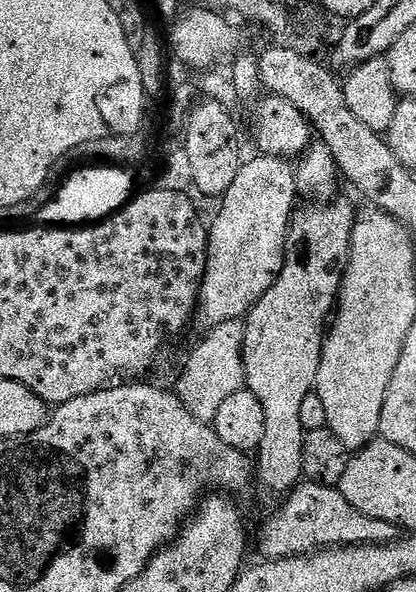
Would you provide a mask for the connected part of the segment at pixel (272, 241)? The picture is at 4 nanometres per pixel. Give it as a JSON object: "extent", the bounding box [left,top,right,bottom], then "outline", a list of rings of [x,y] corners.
{"extent":[195,154,299,328],"outline":[[[266,154],[256,157],[242,161],[239,176],[220,199],[221,211],[207,226],[207,264],[195,315],[196,325],[204,328],[244,319],[275,284],[285,263],[289,223],[299,202],[297,171],[290,159]]]}

